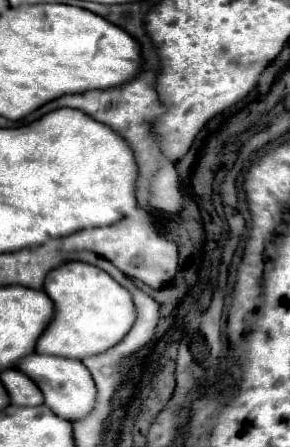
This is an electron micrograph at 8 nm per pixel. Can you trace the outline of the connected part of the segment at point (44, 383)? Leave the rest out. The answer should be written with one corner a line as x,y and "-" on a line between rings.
32,353
28,359
22,359
18,363
18,369
26,373
44,393
44,403
62,419
74,423
74,419
86,419
90,411
94,409
96,403
96,385
90,375
90,371
82,365
82,361
74,359
62,359
62,357
52,357
52,355
38,355

